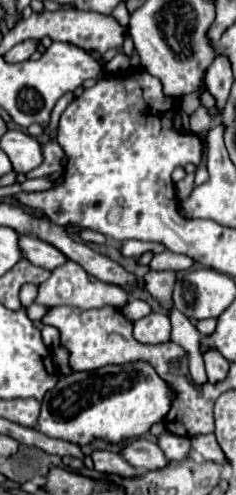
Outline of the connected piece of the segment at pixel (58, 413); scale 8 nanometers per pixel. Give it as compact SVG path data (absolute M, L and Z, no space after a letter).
M134 361L126 365L104 365L96 371L70 373L58 379L56 387L46 393L42 399L42 411L38 417L38 431L46 433L54 439L64 439L76 445L88 445L92 439L104 439L110 443L120 443L128 439L136 439L152 429L152 425L162 423L166 413L172 409L178 393L172 385L166 385L162 377L158 377L156 369L148 361Z

